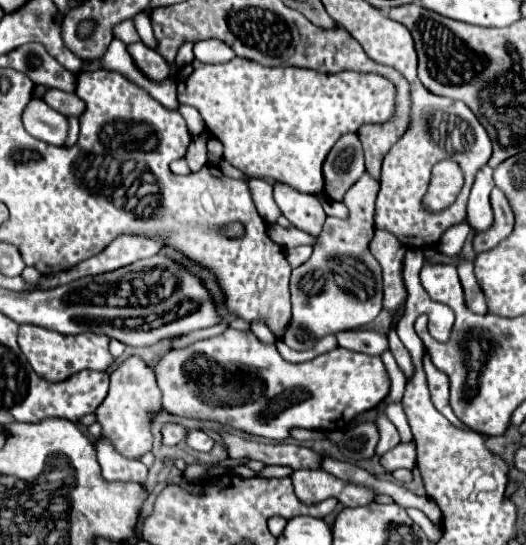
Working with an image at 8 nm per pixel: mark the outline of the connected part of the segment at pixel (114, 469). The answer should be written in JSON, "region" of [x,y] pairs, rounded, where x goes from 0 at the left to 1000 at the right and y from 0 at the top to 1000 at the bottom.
{"region":[[[188,804],[181,822],[192,851],[192,870],[200,881],[249,881],[260,888],[276,884],[279,859],[264,844],[249,844],[226,833],[207,804]]]}

